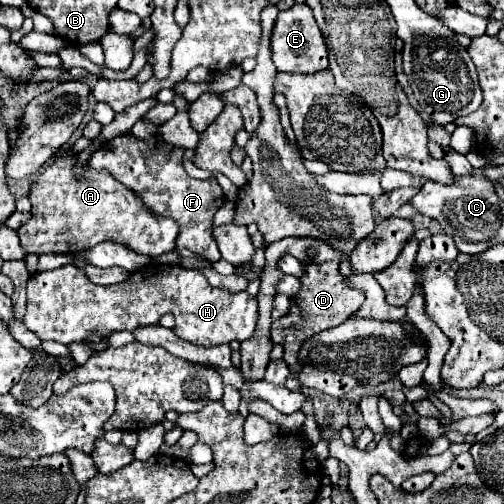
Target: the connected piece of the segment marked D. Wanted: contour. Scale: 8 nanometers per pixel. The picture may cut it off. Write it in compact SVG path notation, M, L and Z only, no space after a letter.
M308 263L304 267L306 275L300 279L302 291L292 299L288 315L272 323L272 341L284 345L284 361L292 371L298 371L298 349L308 337L340 325L364 303L364 293L350 289L346 279L338 273L338 263Z

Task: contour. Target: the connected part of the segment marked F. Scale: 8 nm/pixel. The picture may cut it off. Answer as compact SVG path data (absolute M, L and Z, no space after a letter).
M128 133L104 143L90 157L90 165L96 169L108 169L114 179L132 189L152 213L174 219L180 225L176 239L178 249L190 249L192 253L204 255L210 263L214 263L220 259L220 251L212 235L212 217L222 207L224 193L216 179L192 179L182 167L182 153L182 147L168 145L158 135L150 137L148 141L140 141Z

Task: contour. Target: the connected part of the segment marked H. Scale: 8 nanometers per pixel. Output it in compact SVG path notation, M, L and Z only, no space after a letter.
M150 263L126 277L126 281L116 283L116 285L96 285L90 283L86 273L74 265L62 265L54 271L42 271L34 273L28 279L28 309L24 315L24 325L36 333L40 339L48 341L58 341L58 343L72 343L72 341L84 341L88 331L98 331L100 335L108 337L112 331L134 331L134 327L142 325L154 325L160 321L162 315L172 313L176 319L174 333L190 341L194 345L202 347L212 347L220 343L230 343L230 341L246 341L252 337L256 319L258 319L258 303L256 297L248 295L246 291L240 293L230 293L228 289L216 289L212 287L206 277L202 277L200 271L194 269L184 269L180 265L166 265L162 267L160 263Z

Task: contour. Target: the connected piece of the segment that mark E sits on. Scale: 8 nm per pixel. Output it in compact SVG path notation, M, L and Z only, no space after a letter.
M294 3L290 9L278 13L278 19L270 37L270 51L272 51L272 61L278 71L316 73L316 71L328 69L328 49L326 49L322 33L318 31L316 19L306 3L302 5Z

